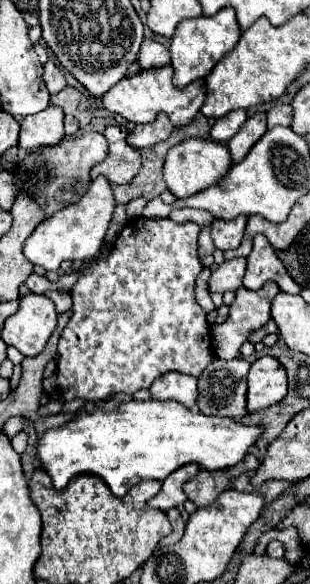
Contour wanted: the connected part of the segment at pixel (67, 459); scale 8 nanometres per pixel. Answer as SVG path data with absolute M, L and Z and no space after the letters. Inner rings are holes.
M128 401L116 407L112 403L104 403L98 405L94 413L84 413L82 417L72 419L64 427L46 431L44 437L38 441L38 457L42 461L42 467L52 477L56 489L64 489L68 481L80 473L94 473L112 489L116 497L124 497L124 493L128 493L128 489L138 485L140 481L164 481L170 473L190 463L196 463L200 469L210 473L230 469L248 455L248 451L256 445L262 433L262 425L244 425L230 417L208 417L200 411L178 405L178 401Z

